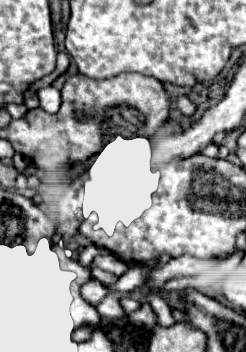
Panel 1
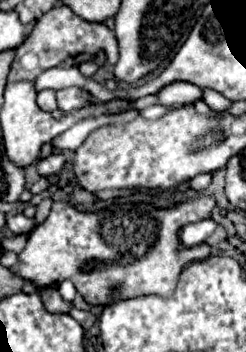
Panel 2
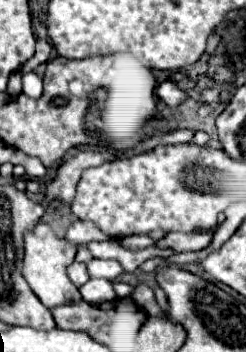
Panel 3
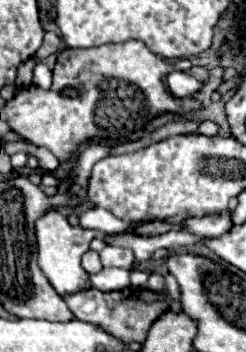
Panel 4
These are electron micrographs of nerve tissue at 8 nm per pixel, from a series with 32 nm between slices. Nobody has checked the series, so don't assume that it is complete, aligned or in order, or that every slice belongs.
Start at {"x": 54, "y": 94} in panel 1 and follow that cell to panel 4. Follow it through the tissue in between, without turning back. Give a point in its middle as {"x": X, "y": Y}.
{"x": 42, "y": 76}

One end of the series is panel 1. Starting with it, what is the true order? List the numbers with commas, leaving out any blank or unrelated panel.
1, 3, 4, 2

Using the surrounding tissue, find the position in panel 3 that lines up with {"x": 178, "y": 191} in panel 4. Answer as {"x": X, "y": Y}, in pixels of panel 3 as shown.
{"x": 166, "y": 204}

